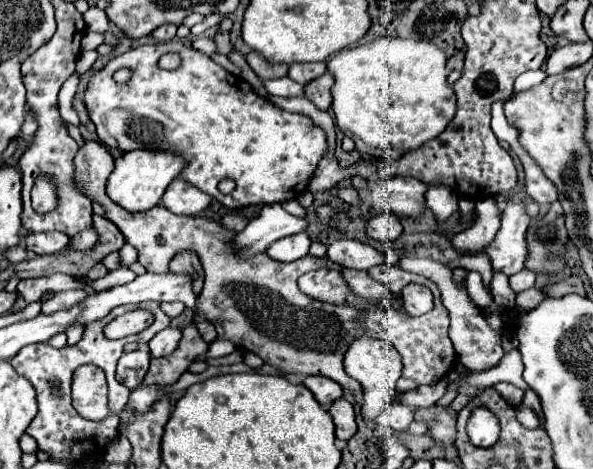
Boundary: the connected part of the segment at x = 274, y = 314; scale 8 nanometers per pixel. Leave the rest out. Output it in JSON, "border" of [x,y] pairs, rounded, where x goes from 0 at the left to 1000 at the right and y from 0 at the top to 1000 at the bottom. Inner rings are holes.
{"border":[[[150,299],[126,328],[123,350],[126,401],[150,426],[174,439],[177,461],[204,490],[211,512],[228,525],[234,542],[231,559],[245,567],[248,580],[278,584],[285,554],[309,533],[322,533],[336,546],[346,576],[346,606],[332,631],[329,665],[346,674],[346,682],[363,695],[366,725],[390,725],[393,733],[410,738],[444,763],[444,772],[474,789],[474,797],[541,797],[565,810],[575,827],[605,832],[605,814],[592,810],[578,789],[578,755],[595,725],[619,712],[609,687],[609,665],[599,652],[568,652],[528,640],[501,610],[501,593],[521,576],[568,576],[555,550],[531,550],[518,542],[497,559],[464,559],[450,550],[450,537],[406,550],[393,520],[400,495],[373,482],[369,469],[349,461],[295,461],[278,439],[261,439],[241,456],[221,456],[204,439],[187,435],[177,397],[191,362],[191,333],[170,303]]]}

